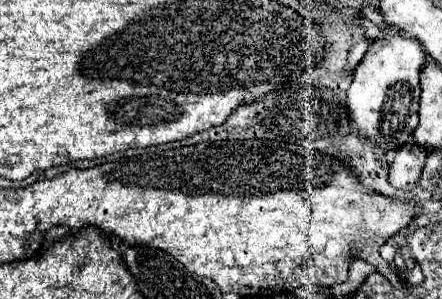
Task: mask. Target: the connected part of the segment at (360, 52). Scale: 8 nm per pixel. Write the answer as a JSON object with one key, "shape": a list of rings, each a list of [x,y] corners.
{"shape":[[[365,36],[361,42],[355,44],[348,54],[348,65],[347,68],[350,72],[353,72],[356,66],[361,62],[365,53],[370,46],[370,40],[367,36]]]}

